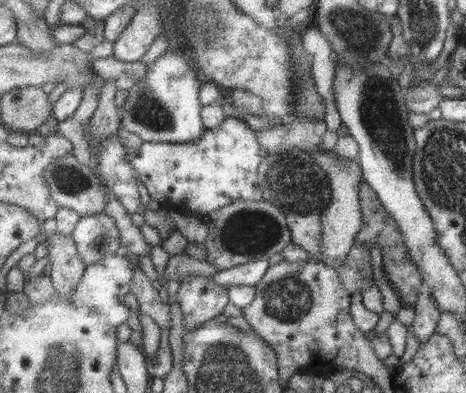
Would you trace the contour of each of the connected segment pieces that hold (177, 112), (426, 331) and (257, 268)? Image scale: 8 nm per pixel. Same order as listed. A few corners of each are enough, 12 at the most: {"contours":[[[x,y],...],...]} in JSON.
{"contours":[[[184,50],[147,64],[123,128],[147,142],[197,142],[203,79]],[[419,294],[408,329],[423,346],[437,333],[443,313],[433,294]],[[259,259],[209,276],[227,288],[257,286],[269,260]]]}

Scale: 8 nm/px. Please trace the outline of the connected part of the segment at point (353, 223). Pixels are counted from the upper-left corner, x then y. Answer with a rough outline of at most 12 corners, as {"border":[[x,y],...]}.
{"border":[[320,148],[333,202],[321,263],[339,270],[363,228],[360,160]]}

